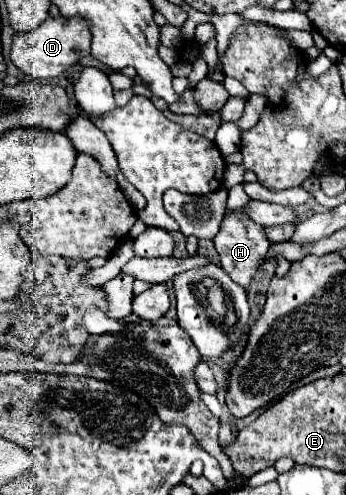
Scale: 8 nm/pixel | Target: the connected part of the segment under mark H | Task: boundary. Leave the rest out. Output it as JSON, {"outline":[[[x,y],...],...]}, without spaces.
{"outline":[[[237,207],[233,209],[231,213],[225,215],[223,223],[221,223],[221,229],[219,233],[215,235],[213,243],[215,243],[215,249],[219,253],[219,263],[221,267],[227,271],[227,275],[239,283],[241,287],[249,287],[255,271],[259,269],[261,265],[261,259],[263,255],[267,253],[267,249],[271,247],[269,239],[265,237],[265,227],[263,225],[257,225],[257,223],[251,223],[251,219],[247,219],[247,215],[243,215],[243,207]]]}

